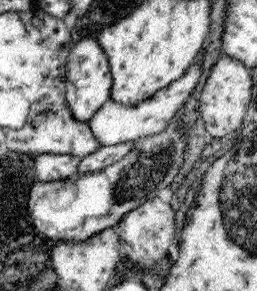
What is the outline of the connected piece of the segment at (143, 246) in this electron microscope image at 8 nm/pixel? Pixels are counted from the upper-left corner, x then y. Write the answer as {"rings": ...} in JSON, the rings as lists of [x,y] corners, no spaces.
{"rings":[[[159,197],[145,201],[137,209],[131,210],[115,225],[115,230],[120,237],[121,248],[125,251],[127,259],[143,271],[154,270],[157,263],[167,259],[169,247],[174,240],[179,240],[179,232],[175,228],[175,211],[170,203],[161,201]]]}

